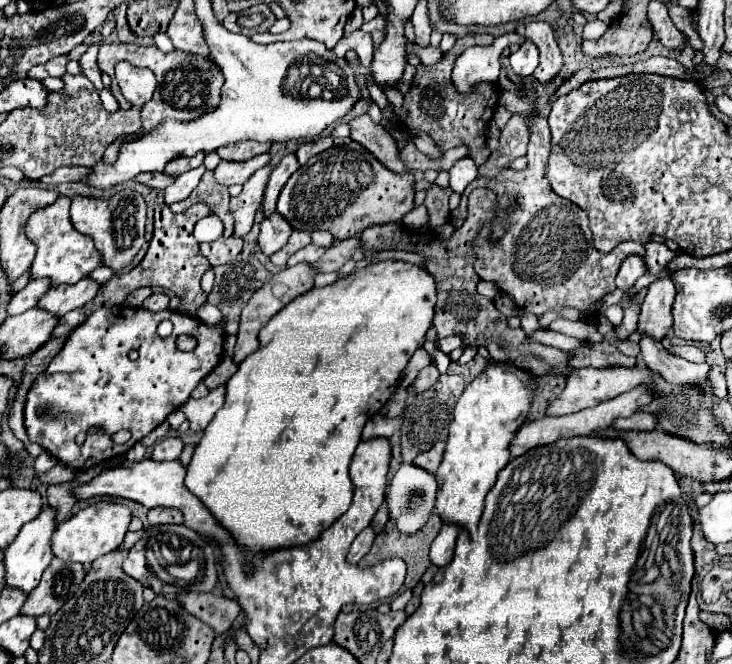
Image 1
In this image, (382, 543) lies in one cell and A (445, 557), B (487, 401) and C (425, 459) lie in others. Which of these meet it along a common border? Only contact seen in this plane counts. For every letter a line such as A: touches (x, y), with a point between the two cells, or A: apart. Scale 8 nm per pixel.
A: touches (431, 545)
B: touches (439, 517)
C: apart

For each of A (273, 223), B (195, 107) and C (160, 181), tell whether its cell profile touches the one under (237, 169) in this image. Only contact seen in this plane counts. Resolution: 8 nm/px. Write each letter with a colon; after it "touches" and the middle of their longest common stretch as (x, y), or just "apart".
A: apart
B: apart
C: apart

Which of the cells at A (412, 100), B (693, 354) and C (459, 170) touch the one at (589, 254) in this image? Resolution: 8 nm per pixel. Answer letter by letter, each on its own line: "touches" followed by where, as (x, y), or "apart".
A: touches (498, 95)
B: apart
C: touches (467, 185)

